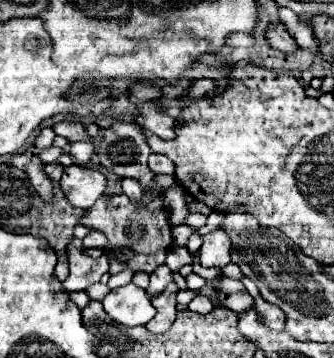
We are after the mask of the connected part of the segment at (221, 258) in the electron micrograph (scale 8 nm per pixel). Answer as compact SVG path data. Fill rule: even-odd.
M219 228L207 236L203 236L203 246L199 250L201 266L205 268L223 268L231 262L231 242L229 236Z

